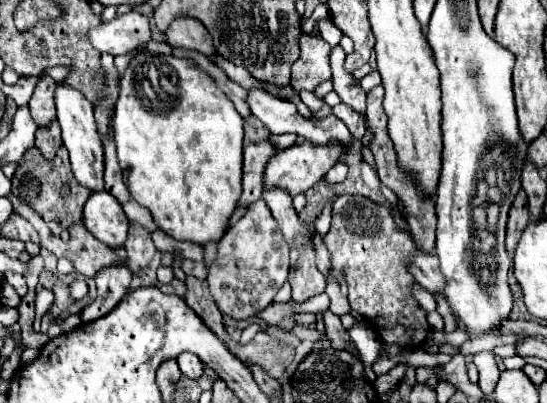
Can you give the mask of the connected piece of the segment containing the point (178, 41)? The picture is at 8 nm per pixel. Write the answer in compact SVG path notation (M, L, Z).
M177 16L171 26L165 32L165 40L175 46L175 48L189 48L189 50L197 50L205 56L215 54L213 48L213 40L207 32L207 28L203 28L203 24L195 18L189 16Z

